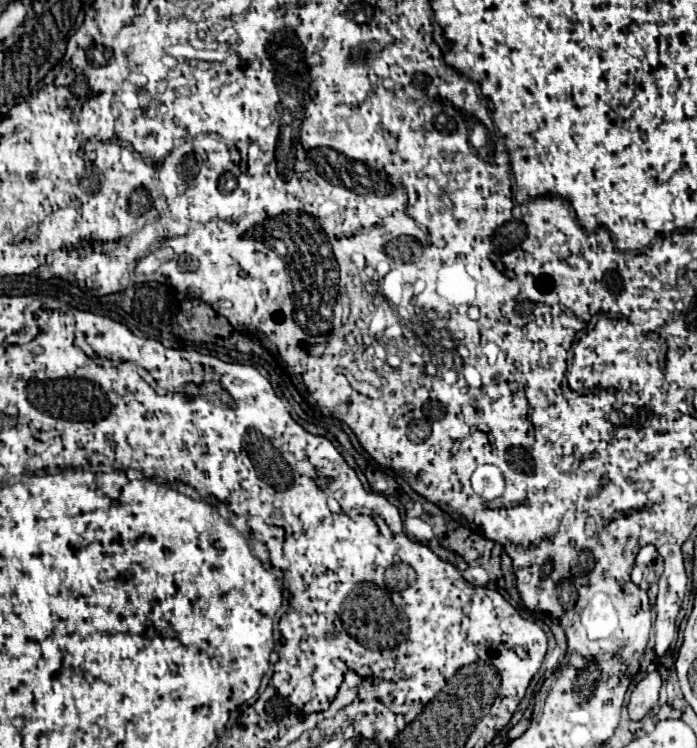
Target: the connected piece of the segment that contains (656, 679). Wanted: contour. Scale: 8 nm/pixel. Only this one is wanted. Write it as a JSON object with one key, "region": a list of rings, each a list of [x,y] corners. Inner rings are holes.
{"region":[[[654,671],[646,675],[632,691],[628,703],[628,715],[632,721],[644,719],[654,705],[658,705],[658,691],[660,691],[660,673]]]}

